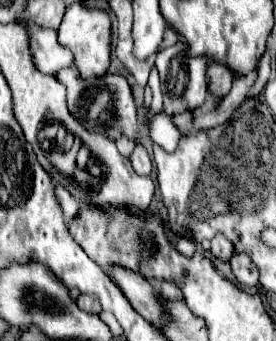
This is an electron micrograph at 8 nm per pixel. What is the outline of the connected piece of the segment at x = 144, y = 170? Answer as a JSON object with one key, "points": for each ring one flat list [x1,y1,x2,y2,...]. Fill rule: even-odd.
{"points":[[140,143,134,147,134,151,130,155,130,163,138,175,150,175,150,171,152,171,152,159]]}

